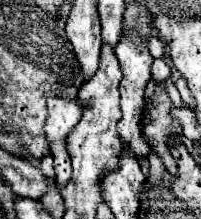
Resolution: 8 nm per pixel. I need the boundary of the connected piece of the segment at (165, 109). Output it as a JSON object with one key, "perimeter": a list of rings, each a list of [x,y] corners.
{"perimeter":[[[150,79],[144,97],[148,97],[152,101],[150,105],[146,105],[148,117],[146,117],[146,123],[144,123],[144,137],[152,145],[152,151],[164,161],[166,169],[170,173],[176,173],[176,159],[170,155],[166,141],[174,133],[180,135],[180,125],[170,117],[172,101],[166,93],[164,83],[154,83]]]}

